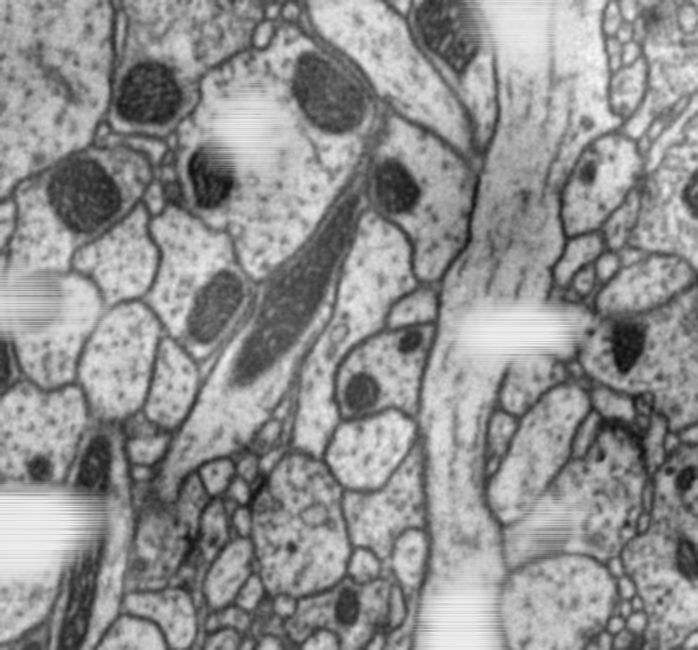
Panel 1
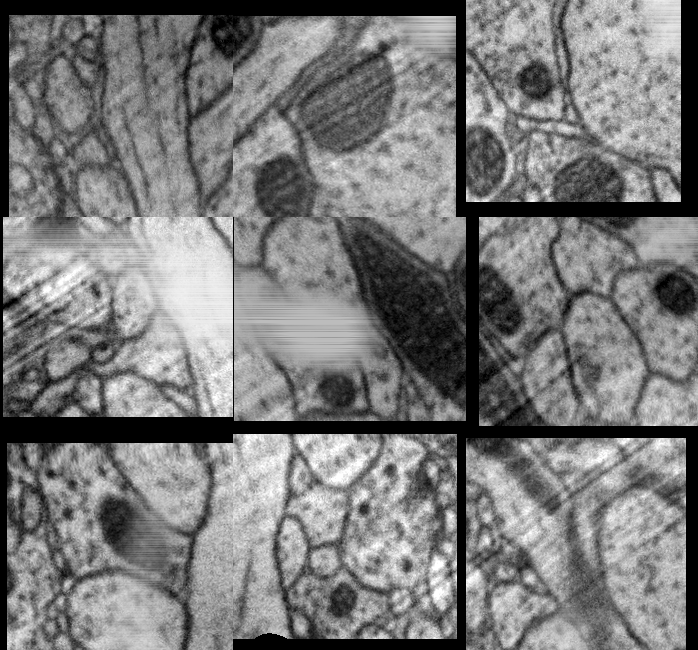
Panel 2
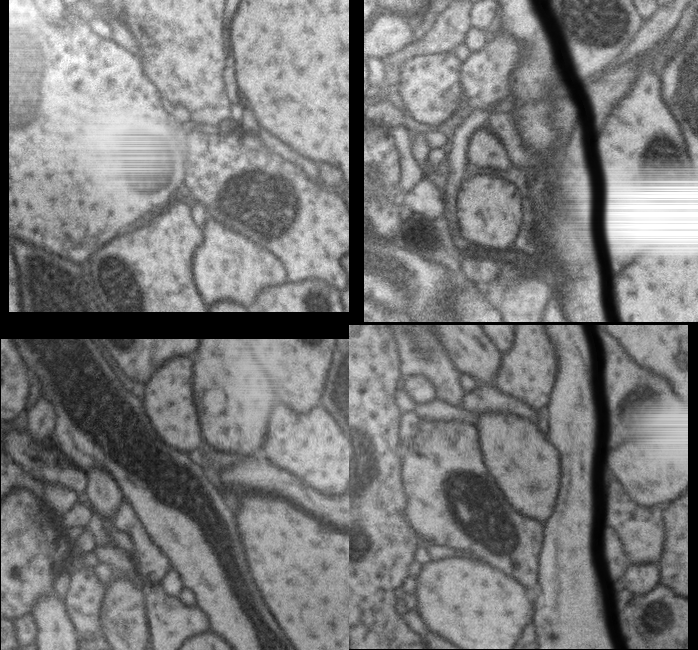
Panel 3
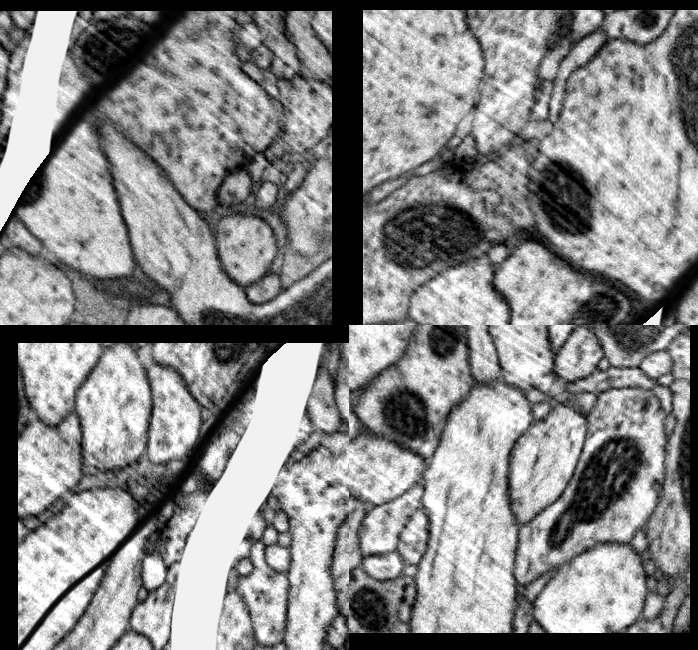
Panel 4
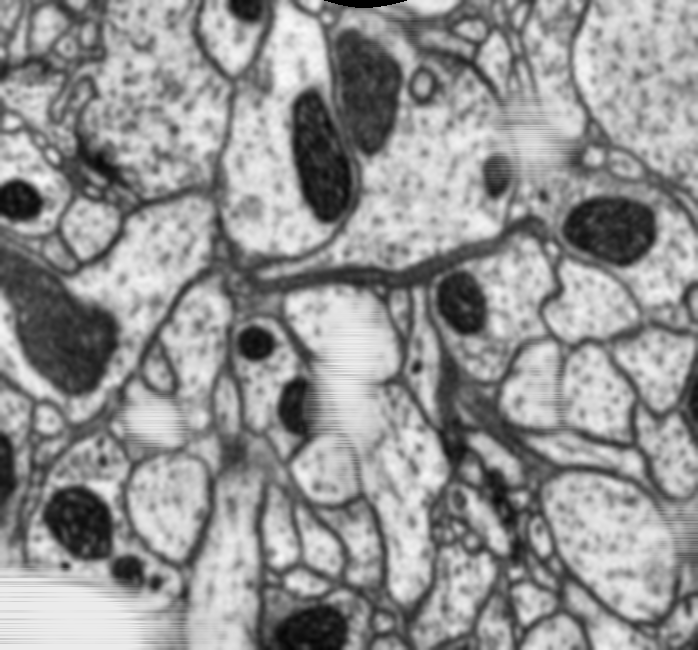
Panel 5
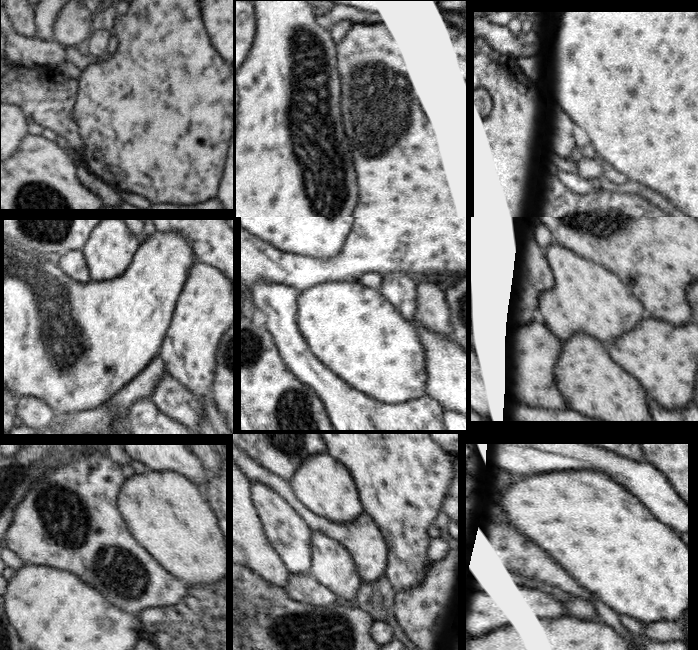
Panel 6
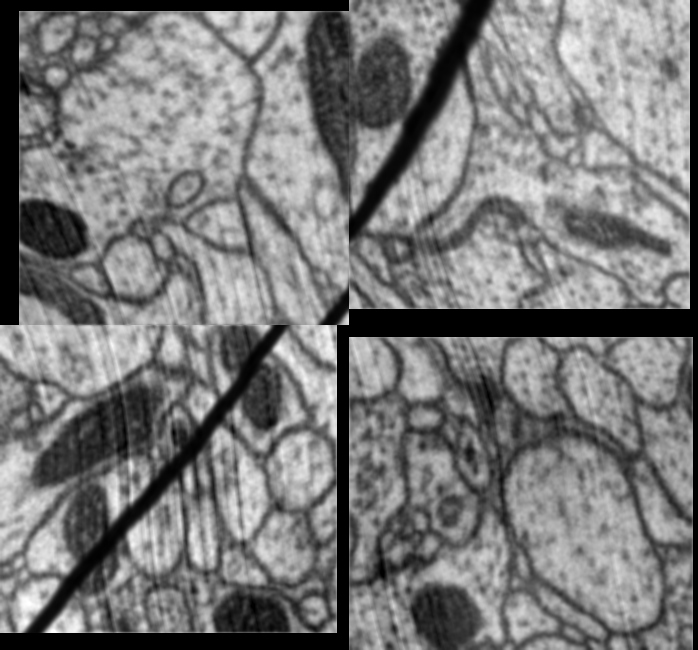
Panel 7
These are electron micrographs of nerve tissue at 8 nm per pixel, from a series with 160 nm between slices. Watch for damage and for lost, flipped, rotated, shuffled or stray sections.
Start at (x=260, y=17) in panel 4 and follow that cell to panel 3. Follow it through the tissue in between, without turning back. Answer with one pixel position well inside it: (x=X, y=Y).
(x=454, y=24)

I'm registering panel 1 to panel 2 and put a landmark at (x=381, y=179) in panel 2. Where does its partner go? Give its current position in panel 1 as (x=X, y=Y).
(x=305, y=163)

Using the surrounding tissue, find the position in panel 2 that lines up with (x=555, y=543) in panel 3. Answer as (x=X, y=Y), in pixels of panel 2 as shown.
(x=199, y=559)

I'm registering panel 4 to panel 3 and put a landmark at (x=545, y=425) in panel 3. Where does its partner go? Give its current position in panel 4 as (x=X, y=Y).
(x=532, y=411)

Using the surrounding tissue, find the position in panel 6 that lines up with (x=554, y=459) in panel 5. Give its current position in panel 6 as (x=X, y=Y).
(x=537, y=464)

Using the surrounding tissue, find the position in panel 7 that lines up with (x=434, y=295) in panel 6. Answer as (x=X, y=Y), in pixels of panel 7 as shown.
(x=388, y=264)

